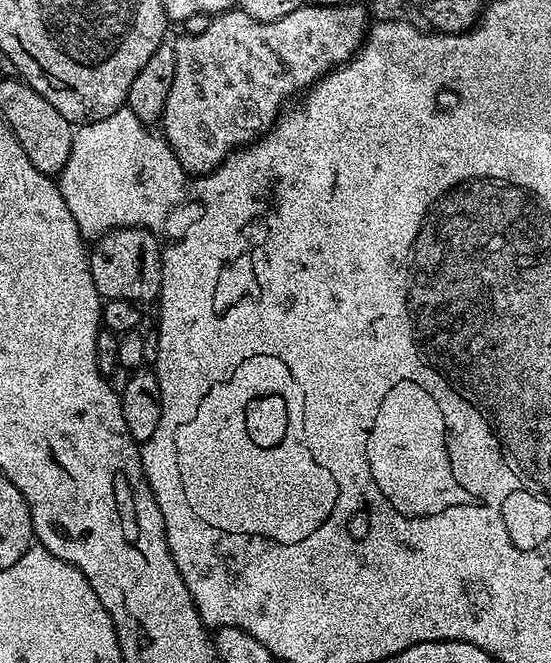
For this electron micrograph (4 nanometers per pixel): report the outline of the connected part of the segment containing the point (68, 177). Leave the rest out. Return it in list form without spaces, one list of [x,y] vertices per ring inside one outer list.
[[[125,106],[110,118],[102,118],[93,124],[81,124],[72,137],[72,149],[66,166],[60,171],[60,193],[78,222],[78,230],[85,241],[92,242],[114,228],[155,229],[172,212],[172,204],[180,200],[179,192],[187,186],[189,173],[185,172],[174,150],[163,135],[151,136],[149,125]]]

